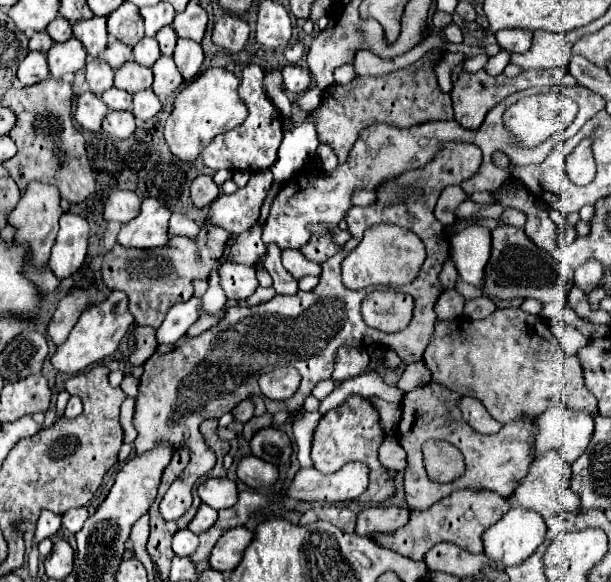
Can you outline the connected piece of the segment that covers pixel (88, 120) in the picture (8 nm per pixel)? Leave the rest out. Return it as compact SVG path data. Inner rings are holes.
M90 90L78 96L74 118L84 130L98 132L106 114L108 114L108 108L104 108L104 102L98 96L94 96Z

